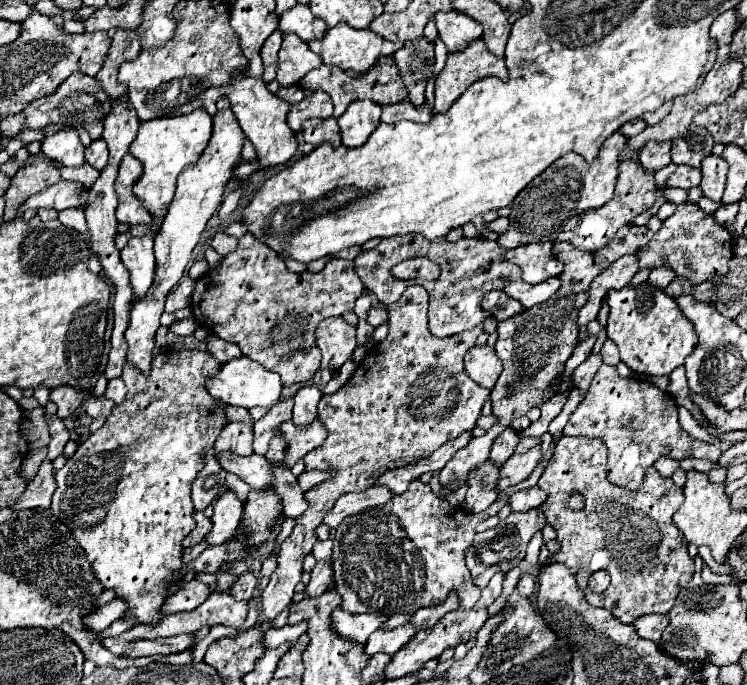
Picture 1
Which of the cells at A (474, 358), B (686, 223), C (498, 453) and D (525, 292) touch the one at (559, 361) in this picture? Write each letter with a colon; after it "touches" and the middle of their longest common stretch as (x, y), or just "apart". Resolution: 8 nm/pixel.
A: touches (501, 366)
B: touches (646, 244)
C: touches (496, 439)
D: touches (547, 299)

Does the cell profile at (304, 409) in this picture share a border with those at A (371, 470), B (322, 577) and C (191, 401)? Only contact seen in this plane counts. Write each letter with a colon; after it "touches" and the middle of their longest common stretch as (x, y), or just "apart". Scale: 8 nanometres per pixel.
A: touches (318, 404)
B: apart
C: apart

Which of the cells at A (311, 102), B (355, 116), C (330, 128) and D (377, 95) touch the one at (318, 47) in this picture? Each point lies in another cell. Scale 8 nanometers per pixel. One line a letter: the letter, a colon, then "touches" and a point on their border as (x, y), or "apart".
A: apart
B: apart
C: apart
D: touches (376, 61)

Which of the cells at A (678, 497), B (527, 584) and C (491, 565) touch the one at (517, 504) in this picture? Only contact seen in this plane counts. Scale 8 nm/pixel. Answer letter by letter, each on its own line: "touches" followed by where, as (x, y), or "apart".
A: touches (543, 492)
B: apart
C: touches (525, 511)

